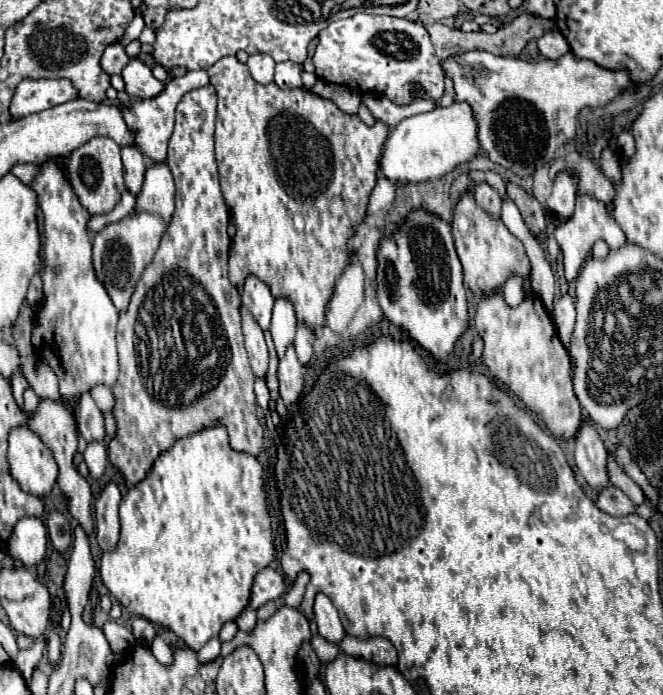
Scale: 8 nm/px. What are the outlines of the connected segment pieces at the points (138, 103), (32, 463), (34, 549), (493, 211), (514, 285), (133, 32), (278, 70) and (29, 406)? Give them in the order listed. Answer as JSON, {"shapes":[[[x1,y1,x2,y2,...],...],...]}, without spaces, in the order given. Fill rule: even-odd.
{"shapes":[[[189,70,183,76,169,80,165,90,157,98,135,100,135,102,129,102,127,106,121,108,123,120,125,120,127,128,133,132,135,146,143,154,147,154,153,162,165,162,165,158,167,158,167,144,169,144,169,138,171,138,171,132,173,132,173,120,175,120,177,102,183,98,183,94,187,94,187,92,191,92,195,88,203,88,203,86,209,86,207,72,205,70]],[[15,428,9,434,9,466,21,488,35,496,47,496,59,474,53,452,25,428]],[[21,518,7,540,7,554,25,566,35,566,45,558,47,530,39,518]],[[481,182,479,186,473,188,473,196,477,200,477,204,487,212,491,214,493,218,499,218,499,212,501,212,501,196,497,194,495,188,491,188,487,182]],[[517,276,509,278,505,282,505,286,503,286,503,296,505,296,505,302,509,306,519,306,523,302,523,298,525,298,525,290,523,290,521,278,517,278]],[[137,14,137,16,133,18,133,22,127,26,127,30,125,30,125,34,121,36,119,42,121,42,121,44,127,44,127,42,131,42,131,40,137,40,139,34,141,34,141,30,143,30,143,26,145,26,145,24,143,24,143,16]],[[279,62,275,66,275,84,281,88,303,88,301,66,295,62]],[[27,388,23,392,23,408,27,410,27,414,33,414,37,410,37,404,39,404,39,396,33,392,33,388]]]}

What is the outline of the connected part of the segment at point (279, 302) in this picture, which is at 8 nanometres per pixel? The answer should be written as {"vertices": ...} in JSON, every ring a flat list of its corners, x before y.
{"vertices":[[277,298,271,318,271,338,279,358,285,356,287,346,293,342,295,330,297,330,297,318,293,314,293,304,287,298]]}

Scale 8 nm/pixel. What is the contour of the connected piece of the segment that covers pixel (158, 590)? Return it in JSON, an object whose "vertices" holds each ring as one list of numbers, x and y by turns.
{"vertices":[[217,422,215,426,203,428,197,434,191,434,187,438,181,438,173,444,171,450,163,452,155,464,151,466,151,470,147,472,147,476,135,484,127,496,121,500,121,508,119,508,119,516,121,516,121,540,117,544,117,548,113,552,105,552,101,558,101,578,105,582,105,586,109,588,109,592,121,602,123,608,127,608,129,612,147,618,149,622,161,624,169,630,173,630,177,634,177,638,181,638,189,648,199,650,201,646,205,646,213,636,219,636,221,626,227,620,235,620,249,604,249,596,251,596,251,586,255,582,255,576,259,570,263,570,265,566,269,566,273,562,273,538,271,538,271,516,267,512,267,494,265,494,265,478,263,478,263,466,259,464,259,460,247,452,237,452,229,446,229,436,227,436,227,428]]}

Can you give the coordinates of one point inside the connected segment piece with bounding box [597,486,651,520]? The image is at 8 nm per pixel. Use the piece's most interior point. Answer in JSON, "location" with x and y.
{"location":[610,500]}

